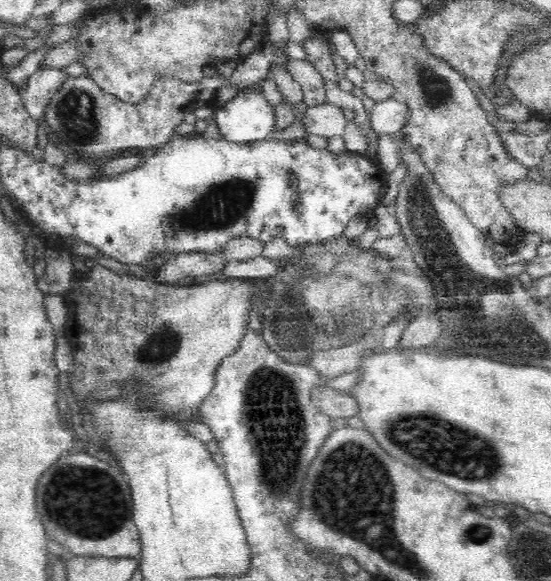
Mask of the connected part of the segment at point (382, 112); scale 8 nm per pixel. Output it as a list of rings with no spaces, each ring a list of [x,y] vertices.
[[[391,97],[375,103],[369,114],[367,130],[378,137],[399,134],[408,122],[410,110],[401,100]]]

